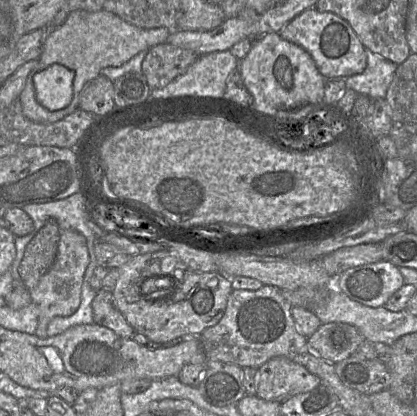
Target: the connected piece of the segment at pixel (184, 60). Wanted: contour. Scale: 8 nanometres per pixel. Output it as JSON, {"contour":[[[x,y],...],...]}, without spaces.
{"contour":[[[170,43],[151,47],[142,62],[142,72],[151,89],[163,88],[183,75],[201,55]]]}

